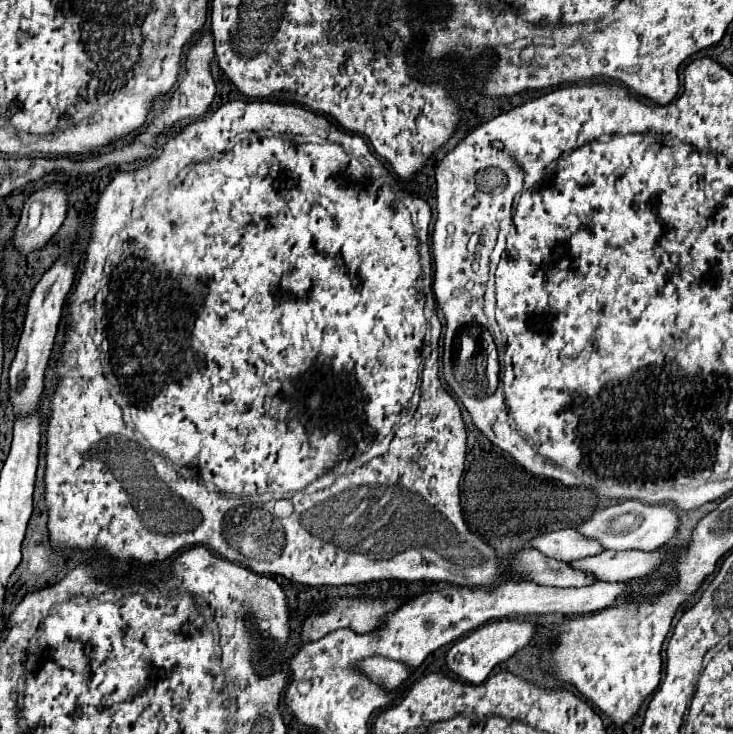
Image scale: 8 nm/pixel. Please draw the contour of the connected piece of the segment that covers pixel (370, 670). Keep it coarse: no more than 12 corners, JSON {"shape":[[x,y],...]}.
{"shape":[[381,656],[359,668],[375,682],[397,688],[409,674],[401,662]]}

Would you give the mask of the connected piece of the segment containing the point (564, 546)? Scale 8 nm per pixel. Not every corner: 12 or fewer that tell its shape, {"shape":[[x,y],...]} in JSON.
{"shape":[[577,530],[533,538],[549,558],[573,562],[601,554],[595,538]]}

